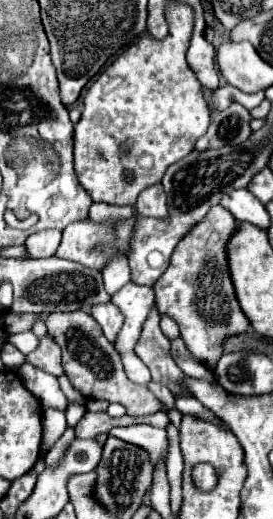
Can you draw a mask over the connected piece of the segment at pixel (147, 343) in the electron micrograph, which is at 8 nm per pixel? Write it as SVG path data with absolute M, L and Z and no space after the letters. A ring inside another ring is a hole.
M153 305L145 323L143 323L143 331L141 331L141 337L135 345L135 353L149 367L153 381L165 383L173 393L187 393L185 389L181 389L177 385L177 379L181 379L183 373L169 355L171 343L159 327L159 317L161 315L159 315L157 307Z

